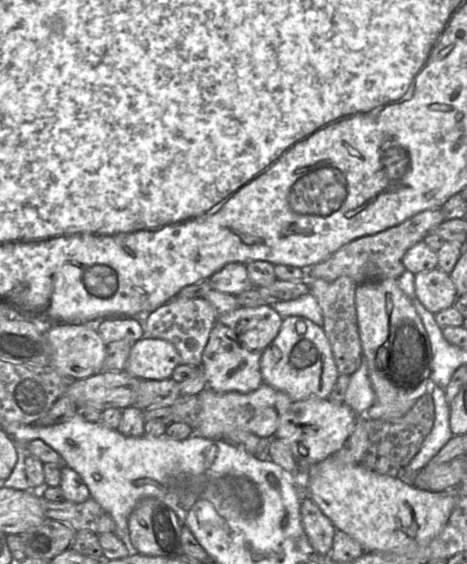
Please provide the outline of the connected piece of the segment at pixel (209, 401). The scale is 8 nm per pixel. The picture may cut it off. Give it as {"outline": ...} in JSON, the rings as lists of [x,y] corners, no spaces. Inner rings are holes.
{"outline":[[[262,383],[250,393],[219,393],[206,387],[198,394],[200,411],[194,433],[208,439],[222,439],[222,435],[233,430],[252,432],[261,438],[273,438],[281,416],[289,409],[292,399],[269,384]]]}

